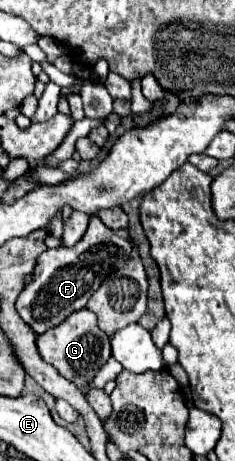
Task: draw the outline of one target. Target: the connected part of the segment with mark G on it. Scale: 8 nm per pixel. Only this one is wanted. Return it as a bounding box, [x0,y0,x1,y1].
[36,308,110,388]

